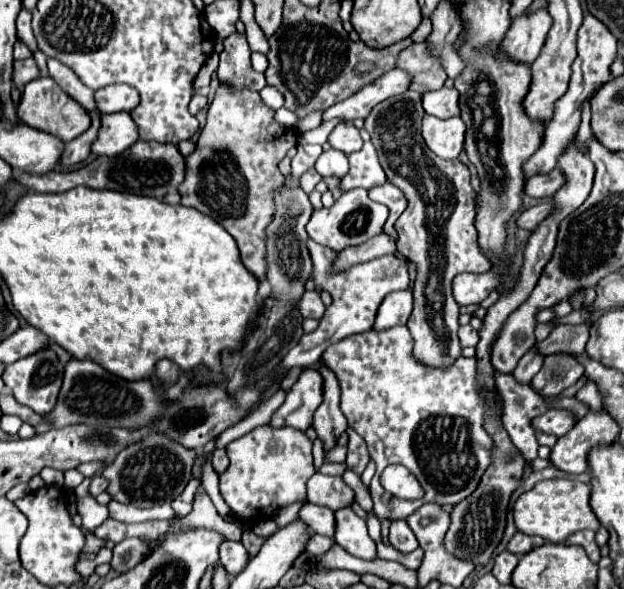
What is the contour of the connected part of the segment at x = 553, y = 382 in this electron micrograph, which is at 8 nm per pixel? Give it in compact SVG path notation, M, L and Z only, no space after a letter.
M547 355L541 371L531 381L531 387L541 395L557 395L571 387L583 375L583 371L583 365L573 355Z

